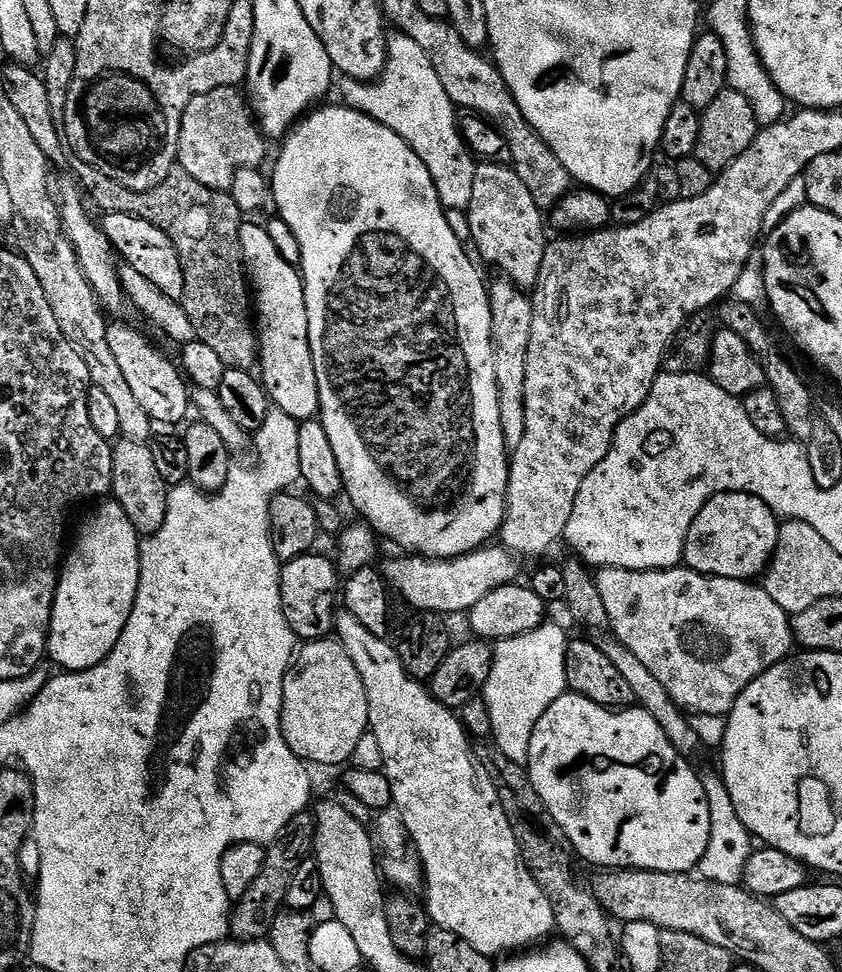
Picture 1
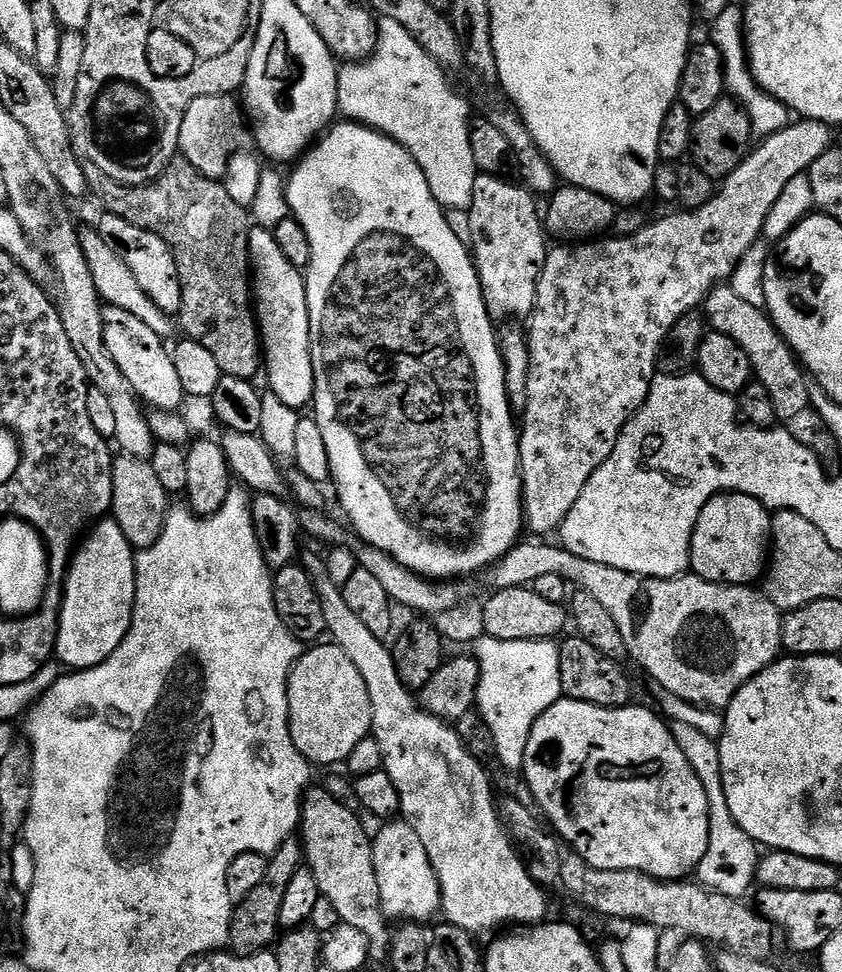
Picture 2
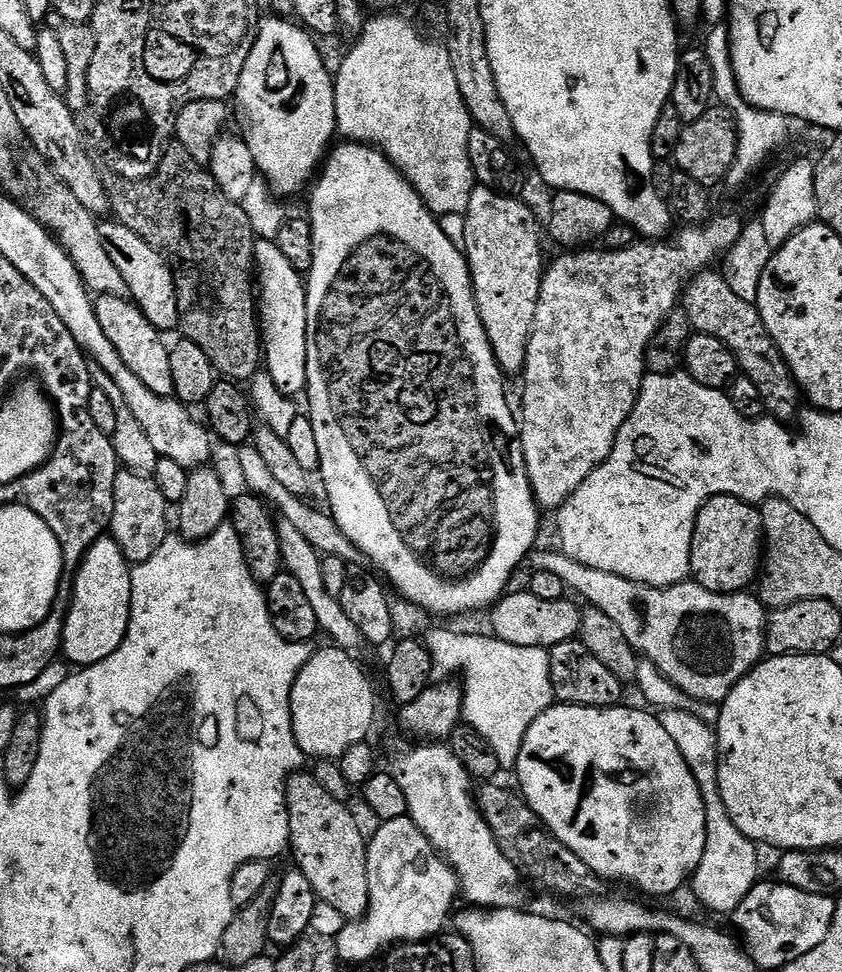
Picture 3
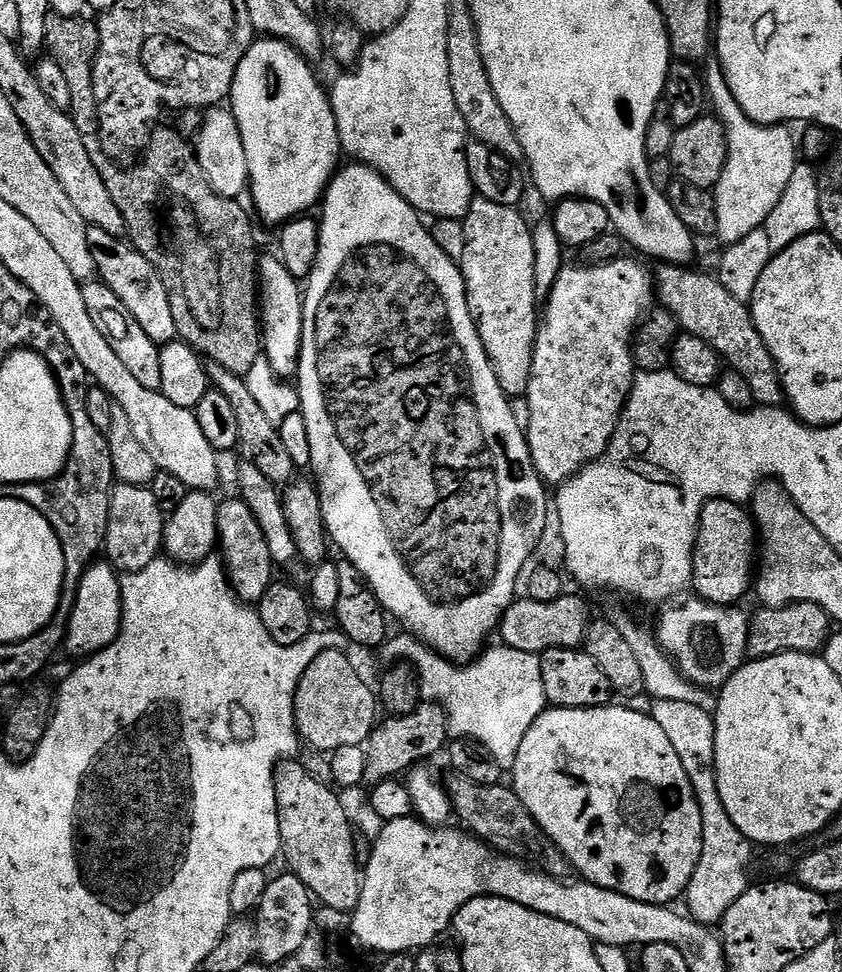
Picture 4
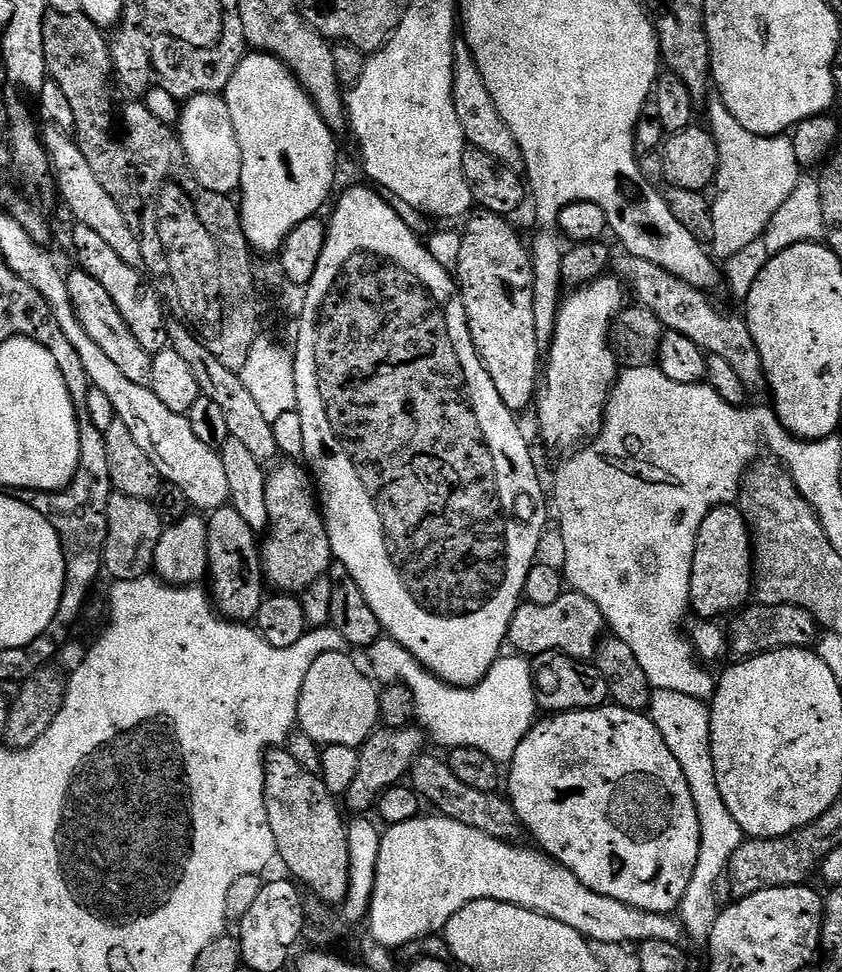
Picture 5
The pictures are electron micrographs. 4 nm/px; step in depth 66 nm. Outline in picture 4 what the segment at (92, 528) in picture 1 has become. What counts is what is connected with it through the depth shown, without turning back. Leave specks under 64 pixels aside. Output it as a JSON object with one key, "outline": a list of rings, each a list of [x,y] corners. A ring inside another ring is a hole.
{"outline":[[[93,562],[80,579],[76,601],[68,619],[68,632],[64,635],[63,647],[69,648],[76,658],[87,658],[108,648],[120,633],[122,622],[122,590],[120,576],[107,562]]]}

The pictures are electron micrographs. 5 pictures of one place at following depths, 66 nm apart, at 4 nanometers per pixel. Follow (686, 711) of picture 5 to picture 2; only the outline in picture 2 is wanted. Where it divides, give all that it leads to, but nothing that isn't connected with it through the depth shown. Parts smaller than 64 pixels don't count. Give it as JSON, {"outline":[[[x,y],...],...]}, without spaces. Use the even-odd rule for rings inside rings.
{"outline":[[[672,724],[674,742],[686,754],[686,762],[694,770],[698,782],[702,782],[702,790],[706,790],[706,802],[710,806],[710,838],[706,846],[706,854],[702,854],[702,862],[697,866],[694,876],[709,892],[726,894],[737,898],[747,897],[747,892],[756,884],[756,866],[760,862],[761,853],[755,840],[734,822],[734,814],[730,814],[730,806],[726,804],[726,790],[722,786],[722,762],[720,761],[720,745],[715,740],[706,738],[694,726]]]}

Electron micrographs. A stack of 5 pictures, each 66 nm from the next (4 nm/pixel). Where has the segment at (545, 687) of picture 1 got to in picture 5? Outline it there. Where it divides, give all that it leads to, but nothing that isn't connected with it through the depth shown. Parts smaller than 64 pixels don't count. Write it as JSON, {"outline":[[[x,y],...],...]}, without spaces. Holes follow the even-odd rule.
{"outline":[[[382,636],[366,650],[370,664],[368,668],[375,681],[384,686],[401,684],[406,686],[406,690],[410,690],[410,694],[414,694],[416,720],[419,727],[423,728],[430,737],[433,745],[441,744],[444,750],[477,748],[485,752],[490,758],[494,758],[496,763],[501,766],[512,761],[518,746],[524,741],[526,734],[538,720],[538,715],[536,716],[536,712],[538,713],[536,687],[532,677],[531,663],[519,654],[511,655],[501,655],[500,659],[494,662],[494,666],[490,666],[486,678],[482,678],[482,682],[478,682],[474,687],[455,688],[454,685],[447,684],[445,680],[441,680],[434,673],[426,671],[416,661],[414,654],[410,654],[410,650],[406,650],[405,647],[394,642],[389,636]]]}

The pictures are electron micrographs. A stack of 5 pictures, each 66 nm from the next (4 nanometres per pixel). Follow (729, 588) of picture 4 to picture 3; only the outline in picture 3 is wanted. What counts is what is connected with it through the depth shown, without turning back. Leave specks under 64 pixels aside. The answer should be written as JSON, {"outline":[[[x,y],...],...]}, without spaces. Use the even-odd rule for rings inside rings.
{"outline":[[[712,496],[694,522],[690,550],[690,576],[695,583],[715,592],[742,592],[757,583],[766,551],[764,523],[759,507],[733,496]]]}

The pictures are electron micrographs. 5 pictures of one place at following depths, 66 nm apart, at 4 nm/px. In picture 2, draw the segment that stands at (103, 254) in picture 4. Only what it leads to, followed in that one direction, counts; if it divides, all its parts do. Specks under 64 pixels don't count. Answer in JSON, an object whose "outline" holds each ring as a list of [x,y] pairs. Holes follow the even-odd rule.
{"outline":[[[104,214],[98,225],[98,231],[106,246],[110,246],[110,250],[114,250],[114,254],[118,254],[122,262],[126,262],[130,274],[134,274],[138,286],[146,290],[150,302],[154,302],[154,306],[158,306],[158,310],[163,312],[179,313],[182,306],[182,286],[178,278],[178,266],[174,262],[174,254],[170,246],[166,246],[166,242],[162,242],[162,238],[158,238],[156,234],[150,234],[126,222],[126,218],[118,218],[111,214]]]}

